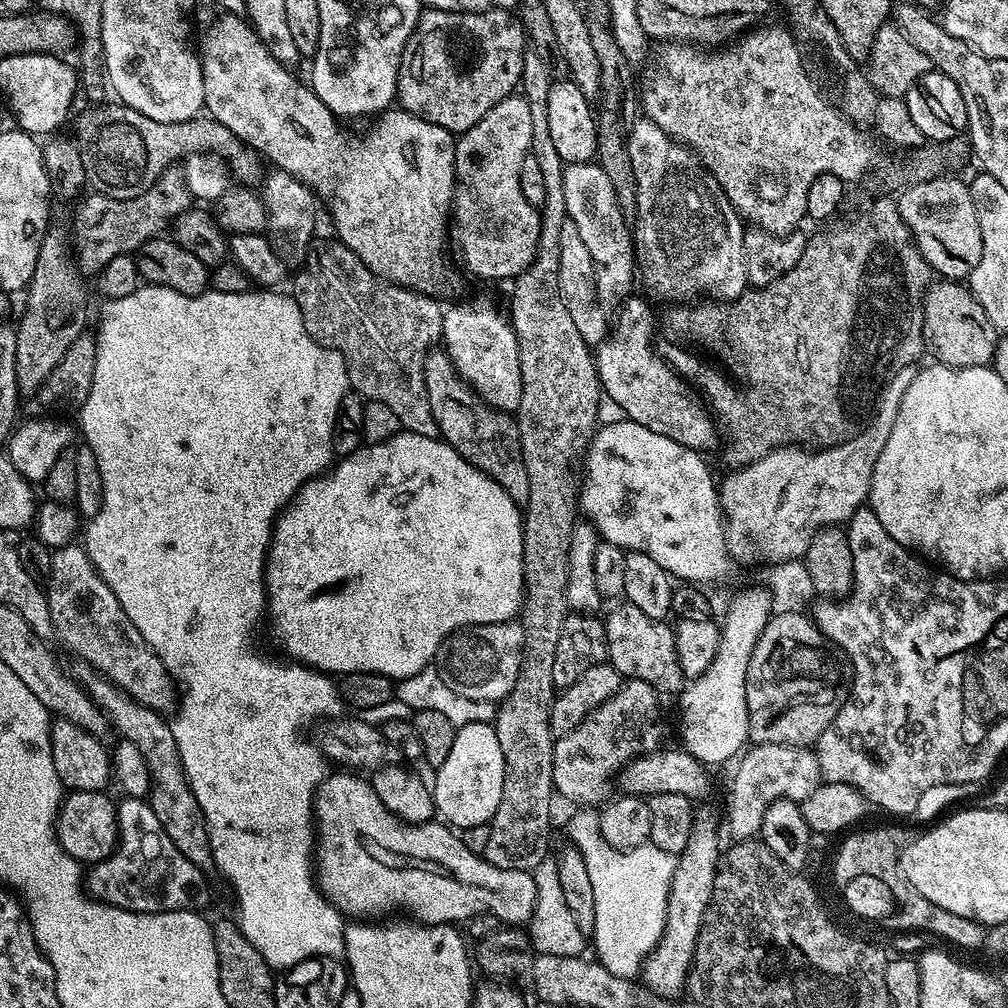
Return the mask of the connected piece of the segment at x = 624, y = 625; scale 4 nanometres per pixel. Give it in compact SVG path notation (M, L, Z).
M620 602L604 620L606 642L608 643L607 663L615 672L629 680L641 680L654 688L657 693L679 693L686 681L682 666L678 666L678 650L674 646L674 628L671 623L646 618L638 606Z

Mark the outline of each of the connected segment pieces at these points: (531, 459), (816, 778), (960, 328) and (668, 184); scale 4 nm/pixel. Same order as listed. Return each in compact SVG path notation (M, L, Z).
M536 120L536 153L534 158L538 158L538 166L542 170L542 183L546 186L546 198L540 212L540 241L536 247L536 256L532 263L524 272L515 277L512 288L512 312L510 319L512 328L516 331L518 338L518 350L520 351L520 365L522 366L522 402L516 407L514 419L518 430L520 431L520 441L522 442L522 458L526 462L526 475L530 477L530 498L522 505L522 519L524 521L524 600L520 604L518 613L518 623L524 631L524 657L522 666L518 670L518 678L510 690L510 694L499 701L494 717L494 727L498 734L498 746L502 746L502 762L504 763L504 777L502 778L502 798L498 798L498 810L494 810L492 819L488 821L487 826L490 830L490 838L486 842L482 853L485 860L489 860L494 866L502 870L518 870L519 872L532 872L548 857L548 823L552 820L552 796L554 789L552 784L552 749L554 743L554 733L550 723L550 709L554 699L554 650L558 650L558 637L562 634L562 622L568 615L570 609L566 602L566 574L568 573L568 554L570 552L570 534L578 522L578 468L572 463L579 461L585 455L586 449L598 427L600 416L600 400L602 401L602 389L600 379L596 373L596 362L594 359L593 349L578 334L578 326L574 326L574 318L570 318L570 310L562 302L562 294L558 286L558 230L562 227L568 215L566 210L566 194L562 190L562 178L564 177L564 160L558 158L558 150L554 150L554 142L550 142L550 132L544 132L544 120Z
M752 744L739 757L739 762L740 765L732 776L732 796L728 806L730 828L736 835L737 841L747 840L759 833L762 826L762 814L766 814L766 806L770 806L770 802L804 801L822 784L818 758L811 747L795 748L789 744Z
M945 279L929 287L924 296L924 346L933 361L951 368L987 368L996 359L997 339L998 329L986 318L971 288Z
M647 118L632 121L628 129L628 149L636 183L634 243L639 279L644 279L645 286L660 300L688 302L691 296L711 298L716 302L738 299L749 287L748 263L744 257L746 224L724 193L718 178L710 174L695 152L669 138Z

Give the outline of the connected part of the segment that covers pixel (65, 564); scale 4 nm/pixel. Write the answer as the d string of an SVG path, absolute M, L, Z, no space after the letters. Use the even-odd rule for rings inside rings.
M69 542L53 551L50 574L46 581L46 595L55 635L57 637L60 635L61 642L74 655L80 656L76 658L96 669L101 676L105 676L107 680L117 684L126 695L134 698L140 704L146 705L147 708L165 710L164 708L170 707L169 709L171 709L173 707L174 681L168 671L164 669L164 663L160 661L158 654L154 654L154 650L142 638L142 634L138 634L134 622L130 622L130 618L126 618L126 610L122 610L118 598L114 598L114 590L110 590L110 586L106 586L106 582L90 562L88 553L79 543Z

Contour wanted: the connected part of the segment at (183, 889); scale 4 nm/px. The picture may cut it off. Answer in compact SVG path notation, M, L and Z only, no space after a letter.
M125 797L121 799L117 805L116 821L119 824L120 841L116 843L116 849L111 852L104 860L91 865L86 872L86 888L95 899L102 900L106 904L112 904L115 908L122 910L130 910L131 912L183 912L185 910L204 910L208 904L208 880L204 877L205 869L199 864L190 862L190 858L186 858L186 854L182 854L182 850L178 850L178 846L174 846L174 842L170 842L170 834L166 834L165 828L158 821L158 816L154 814L154 810L145 799Z

